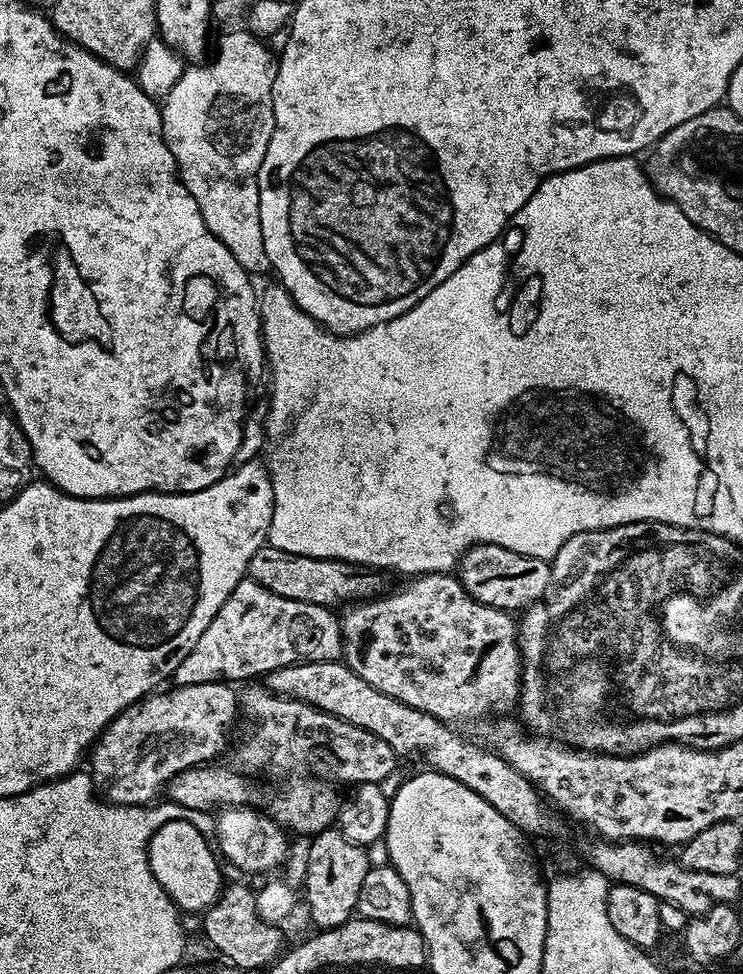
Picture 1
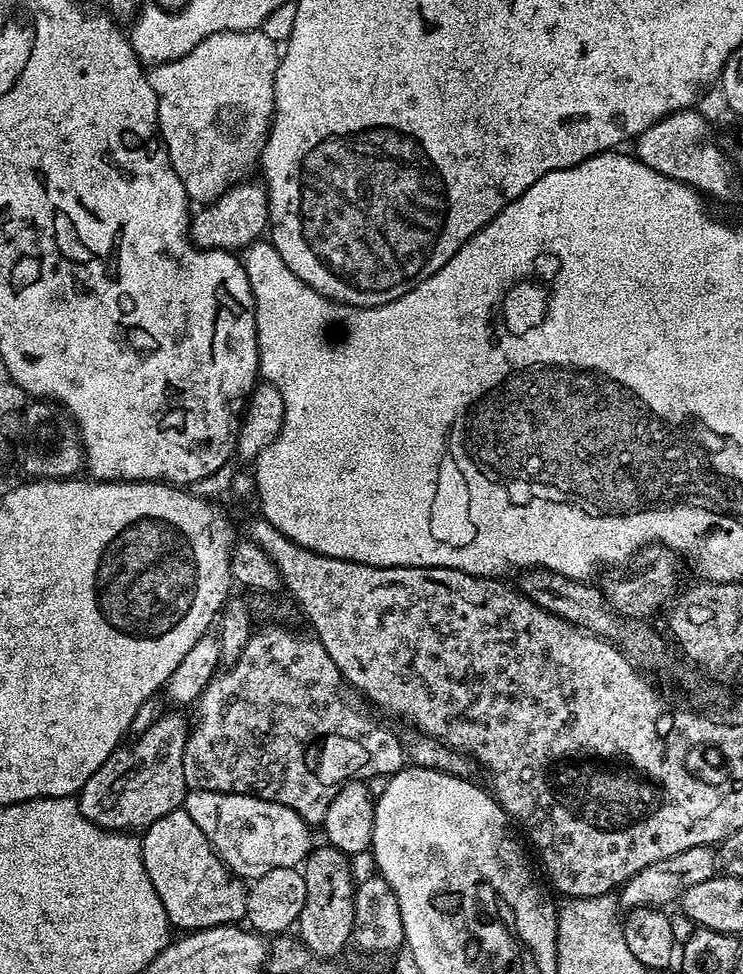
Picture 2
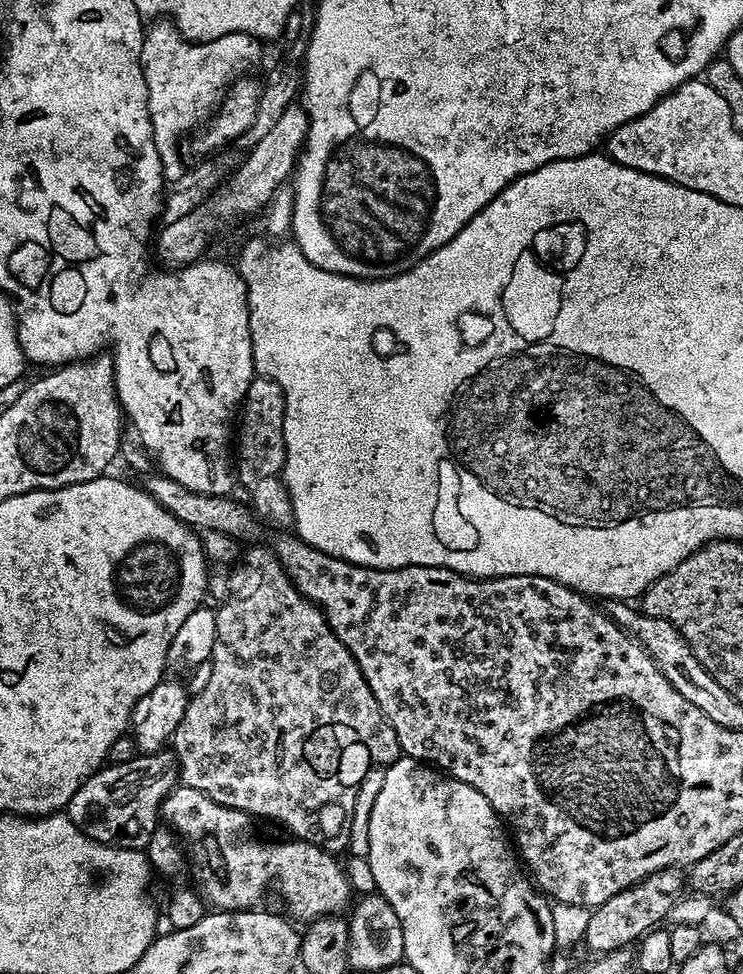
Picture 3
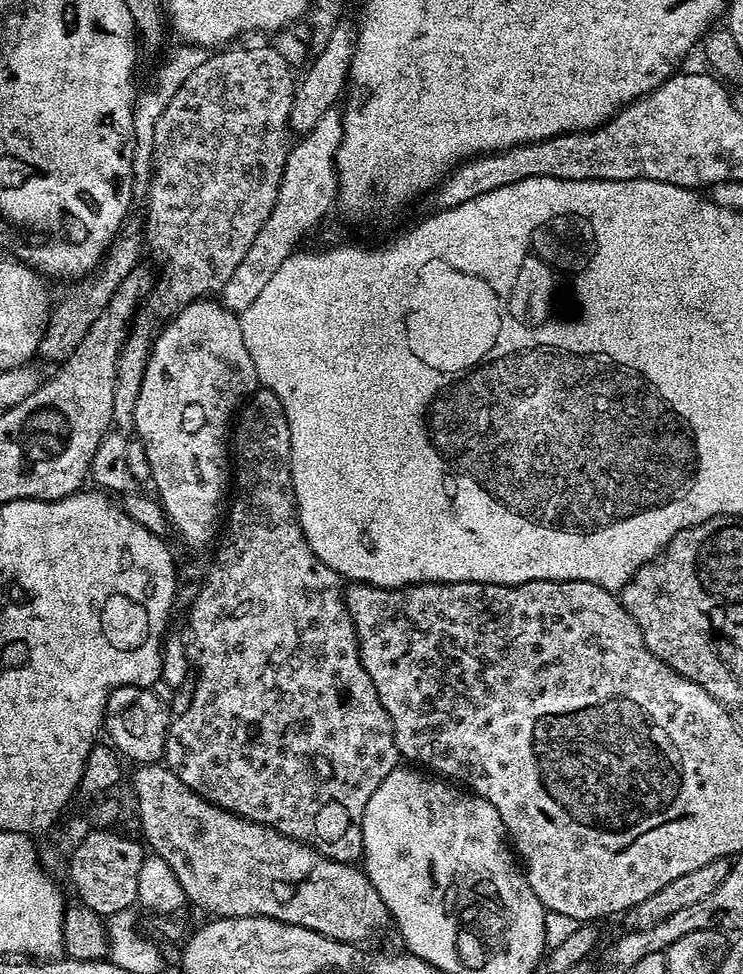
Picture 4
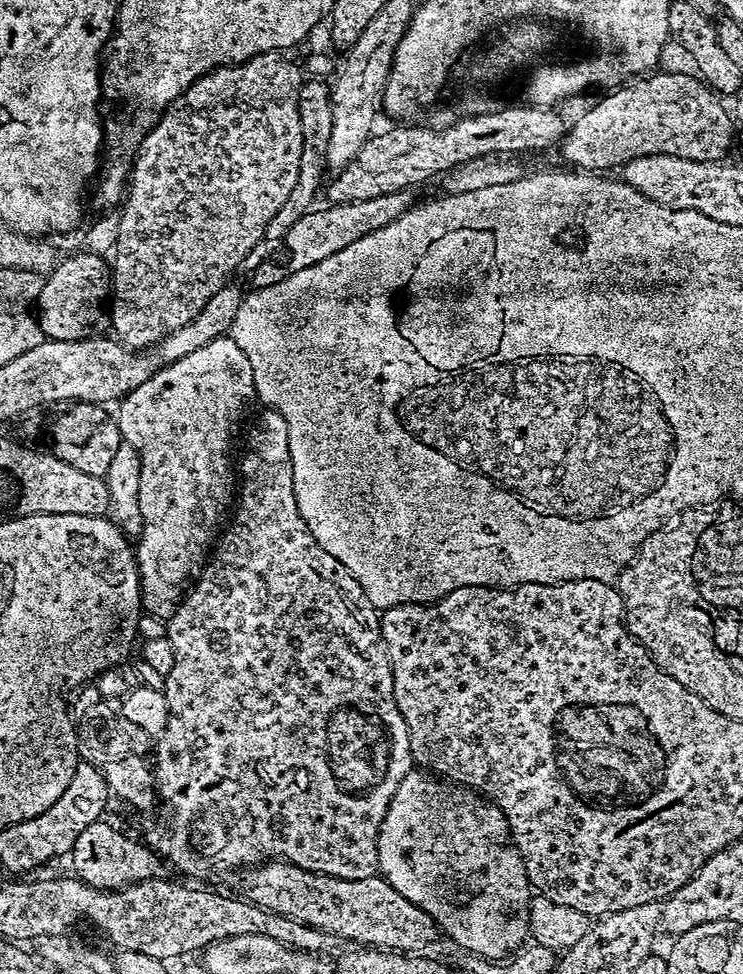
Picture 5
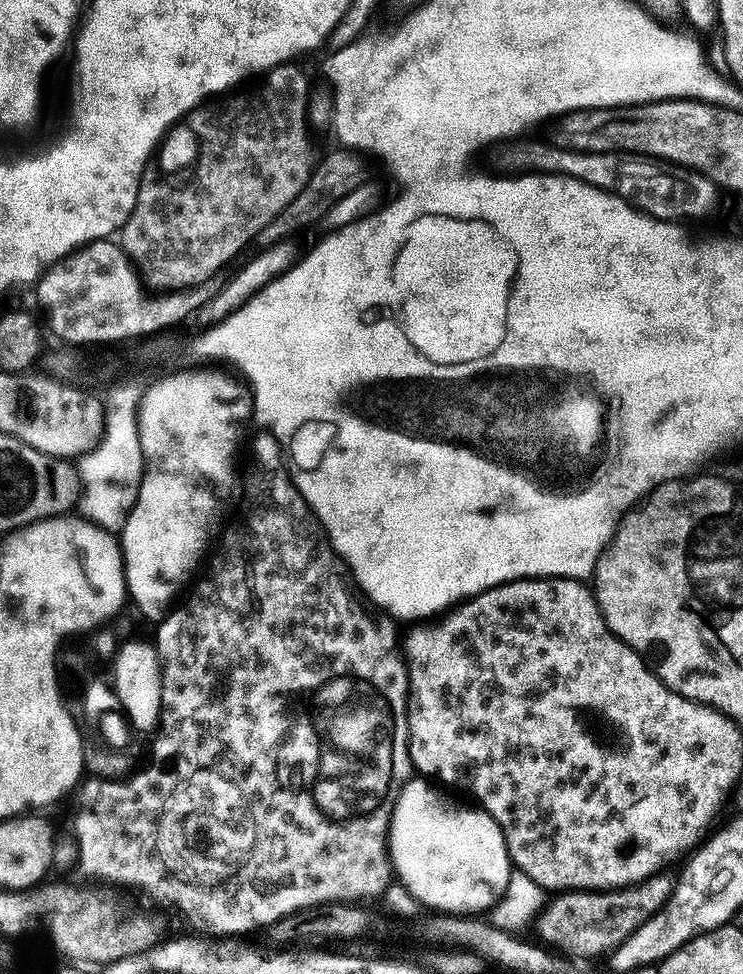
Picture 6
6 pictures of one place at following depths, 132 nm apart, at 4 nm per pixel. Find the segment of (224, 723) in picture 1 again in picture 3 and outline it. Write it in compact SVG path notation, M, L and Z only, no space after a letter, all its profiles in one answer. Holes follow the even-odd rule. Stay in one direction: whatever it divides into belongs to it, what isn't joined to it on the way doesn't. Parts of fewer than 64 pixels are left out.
M161 750L137 754L132 761L111 764L95 772L70 798L66 815L92 840L115 848L147 849L161 819L160 807L178 784L176 753Z

